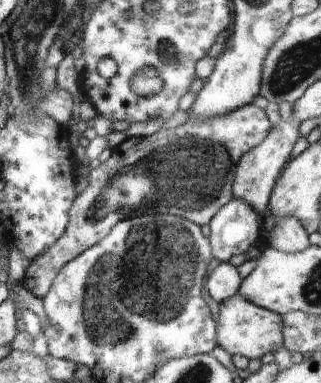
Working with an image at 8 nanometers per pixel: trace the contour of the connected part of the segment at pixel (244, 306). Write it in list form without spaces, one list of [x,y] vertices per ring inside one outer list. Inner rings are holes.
[[[239,293],[220,304],[216,341],[232,356],[239,354],[249,359],[261,359],[266,353],[277,352],[284,345],[282,316],[278,313],[252,304]]]

